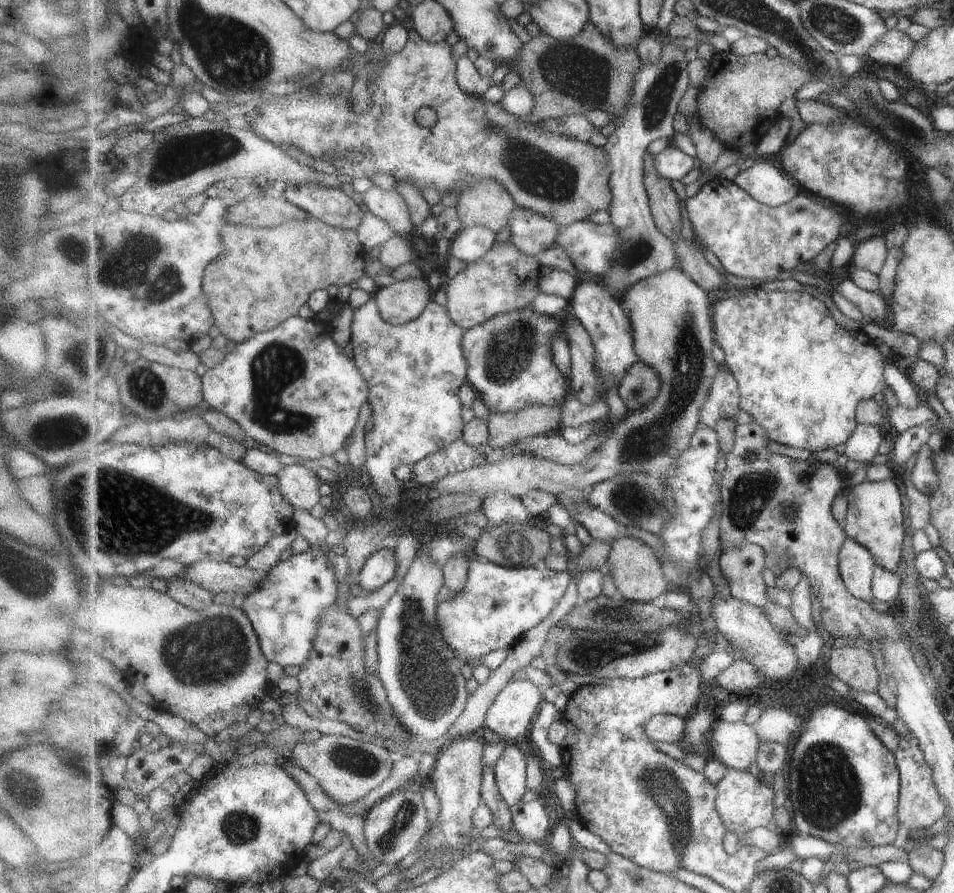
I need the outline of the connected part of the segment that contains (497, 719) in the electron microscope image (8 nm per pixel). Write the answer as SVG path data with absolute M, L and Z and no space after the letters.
M519 679L507 684L487 711L485 727L497 733L506 743L510 743L510 740L519 740L521 736L529 735L533 721L544 701L537 687L535 680L532 679Z

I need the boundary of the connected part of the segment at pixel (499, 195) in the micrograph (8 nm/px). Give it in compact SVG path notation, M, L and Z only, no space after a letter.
M499 181L478 182L456 200L462 228L483 225L494 233L501 232L510 224L516 210L515 197Z

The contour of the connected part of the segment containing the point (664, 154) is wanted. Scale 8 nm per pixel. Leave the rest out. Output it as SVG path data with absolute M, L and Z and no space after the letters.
M667 146L656 154L655 162L658 173L661 173L665 178L681 180L693 168L697 168L700 161L698 157L693 158L673 146Z

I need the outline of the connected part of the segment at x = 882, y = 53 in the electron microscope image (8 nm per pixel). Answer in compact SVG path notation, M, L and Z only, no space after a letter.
M889 29L868 50L868 56L881 64L890 64L901 68L911 53L916 49L916 42L905 31Z

